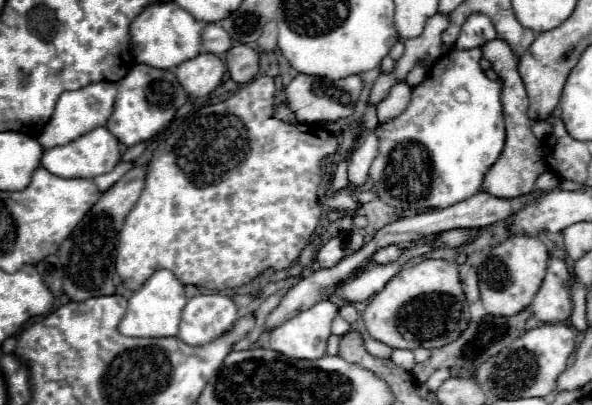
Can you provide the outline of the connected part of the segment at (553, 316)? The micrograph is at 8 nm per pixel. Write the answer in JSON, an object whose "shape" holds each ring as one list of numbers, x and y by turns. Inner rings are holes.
{"shape":[[551,257,547,267,547,277,543,279,543,285,531,303,535,319,543,323,559,323,569,319,571,299,569,299,567,281,569,281,567,263,563,259]]}

